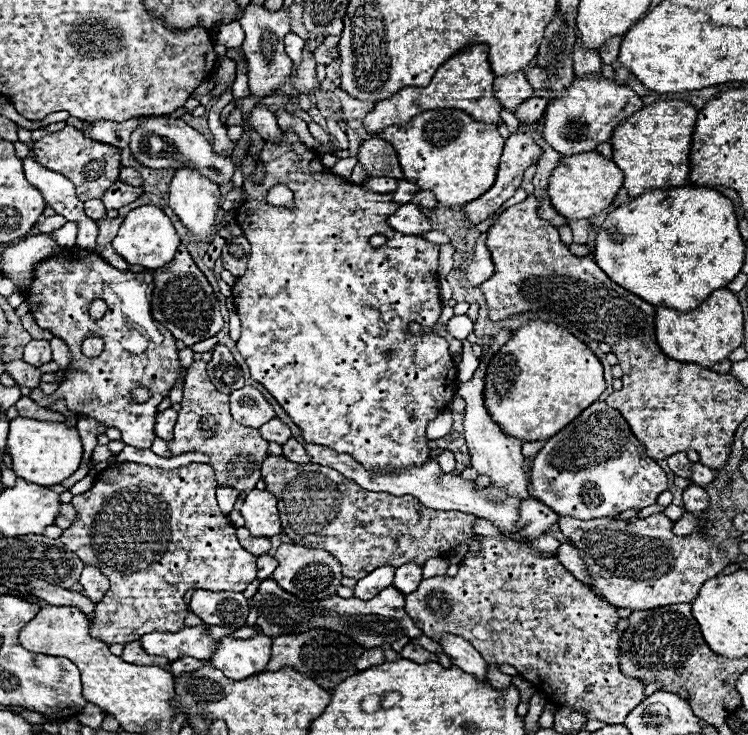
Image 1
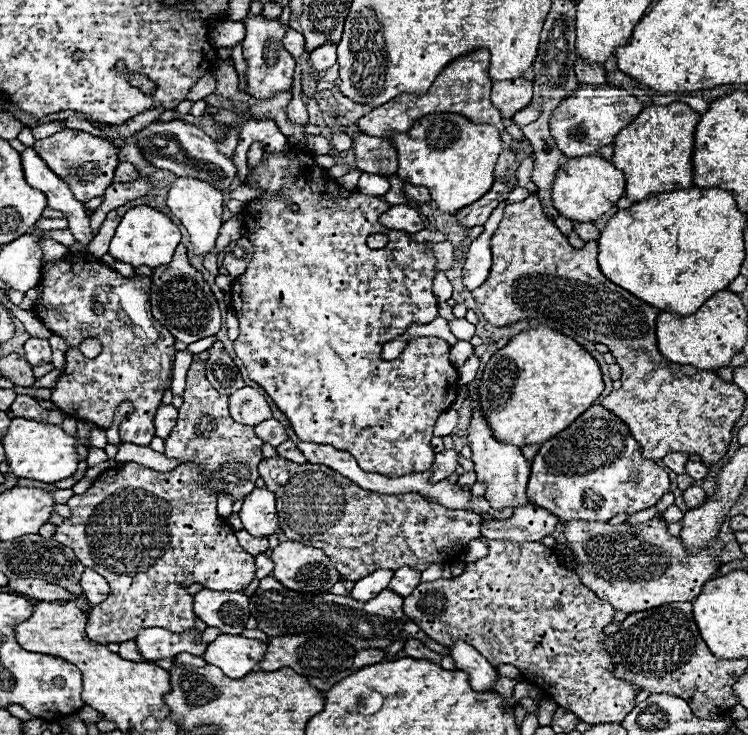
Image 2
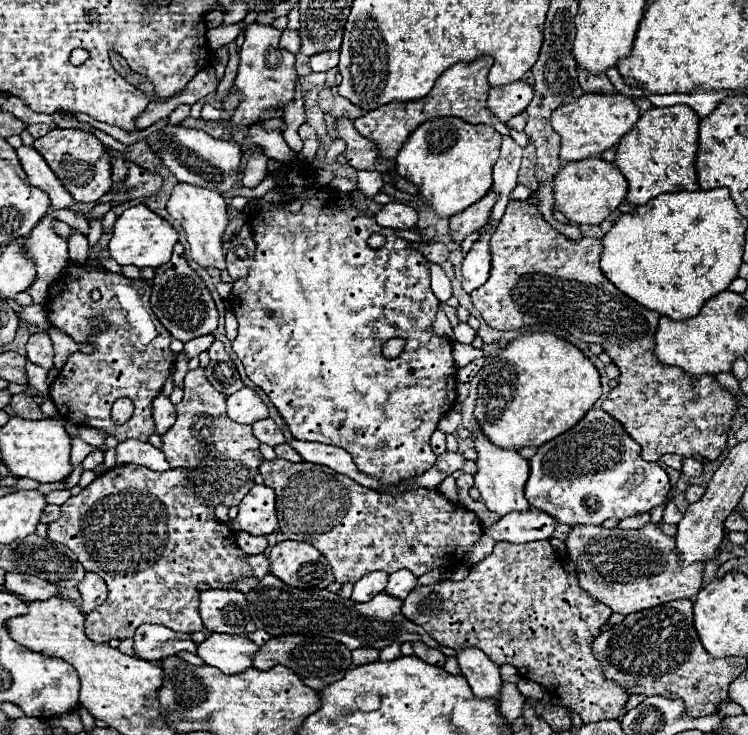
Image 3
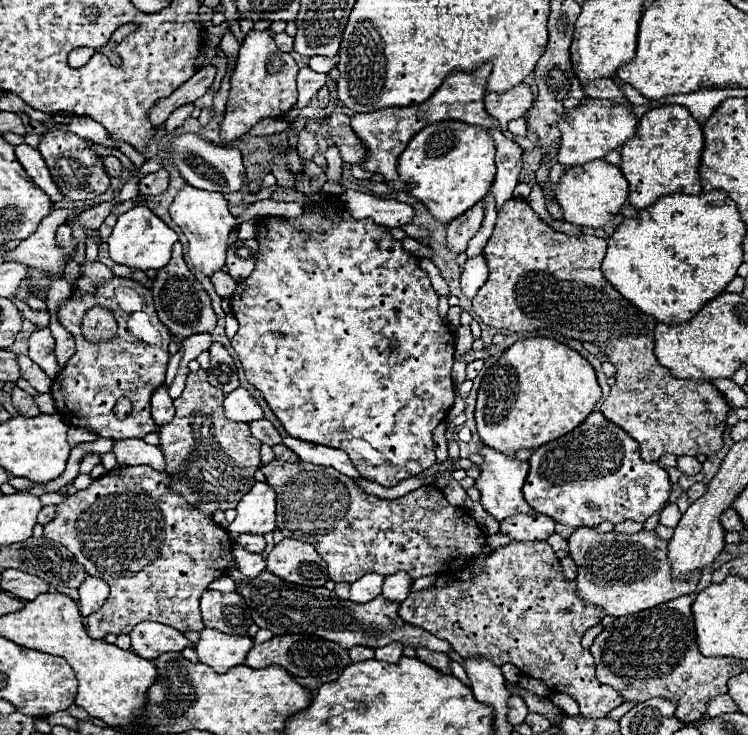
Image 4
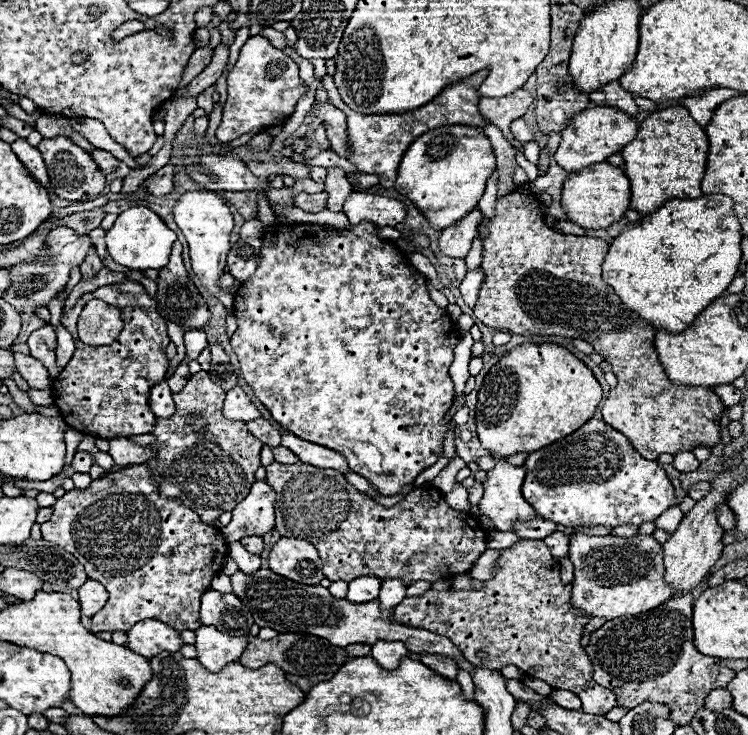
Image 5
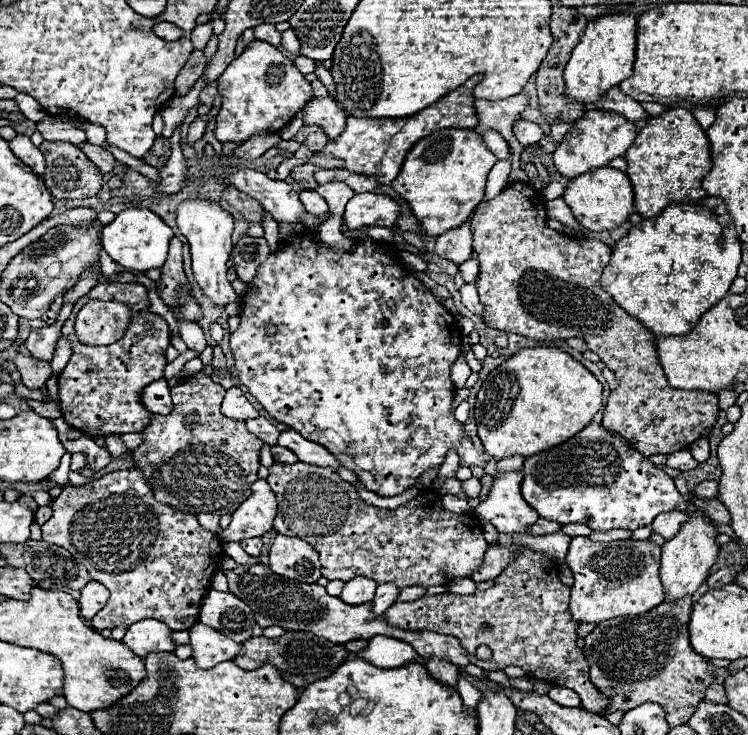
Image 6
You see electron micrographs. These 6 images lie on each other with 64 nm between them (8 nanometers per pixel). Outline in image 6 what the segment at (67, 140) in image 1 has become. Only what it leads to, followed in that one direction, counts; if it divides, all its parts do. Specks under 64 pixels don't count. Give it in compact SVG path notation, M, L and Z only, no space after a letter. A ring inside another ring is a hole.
M44 140L40 146L40 152L46 158L46 172L44 172L44 184L52 192L54 198L64 200L76 200L76 198L90 198L96 196L102 188L102 174L100 170L86 158L86 154L70 144L70 142L50 142Z

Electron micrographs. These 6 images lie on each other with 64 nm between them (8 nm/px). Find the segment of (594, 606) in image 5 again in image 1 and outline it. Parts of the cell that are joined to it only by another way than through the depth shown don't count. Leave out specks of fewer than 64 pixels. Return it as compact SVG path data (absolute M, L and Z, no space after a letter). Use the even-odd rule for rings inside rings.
M664 512L646 518L628 518L628 520L620 520L618 516L596 518L596 520L576 520L570 516L560 516L558 526L560 532L580 550L580 556L586 562L588 572L594 576L596 588L602 592L604 600L608 600L616 608L652 610L670 604L690 604L698 596L702 584L708 578L722 574L722 570L730 564L728 554L712 542L710 534L696 532L688 536L676 536L672 532L674 522L668 520Z

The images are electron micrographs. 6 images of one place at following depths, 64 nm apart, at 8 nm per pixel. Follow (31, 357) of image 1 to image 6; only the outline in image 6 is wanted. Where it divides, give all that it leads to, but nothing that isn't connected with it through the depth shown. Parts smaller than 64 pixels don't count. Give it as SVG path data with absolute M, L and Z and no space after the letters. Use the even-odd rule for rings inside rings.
M66 302L63 304L56 324L48 325L38 330L32 330L28 340L26 340L26 348L30 350L30 354L38 360L46 360L50 362L54 356L54 348L60 338L61 328L68 319L73 310L73 304Z

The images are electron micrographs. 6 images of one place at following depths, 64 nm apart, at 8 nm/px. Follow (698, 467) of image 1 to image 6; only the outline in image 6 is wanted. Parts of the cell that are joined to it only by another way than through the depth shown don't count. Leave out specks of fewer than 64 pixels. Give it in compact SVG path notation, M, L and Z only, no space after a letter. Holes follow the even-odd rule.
M680 450L680 452L670 454L666 464L674 470L680 470L680 472L688 472L688 470L694 470L698 466L698 462L692 458L692 454L688 450Z

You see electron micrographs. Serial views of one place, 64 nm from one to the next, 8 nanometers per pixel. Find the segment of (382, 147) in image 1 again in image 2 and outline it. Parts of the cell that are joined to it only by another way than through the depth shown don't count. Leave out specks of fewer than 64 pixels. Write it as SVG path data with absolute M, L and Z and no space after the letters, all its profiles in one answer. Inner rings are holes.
M358 134L354 140L354 166L368 174L380 174L380 176L396 176L398 174L398 160L396 150L386 138L372 138L366 134Z

